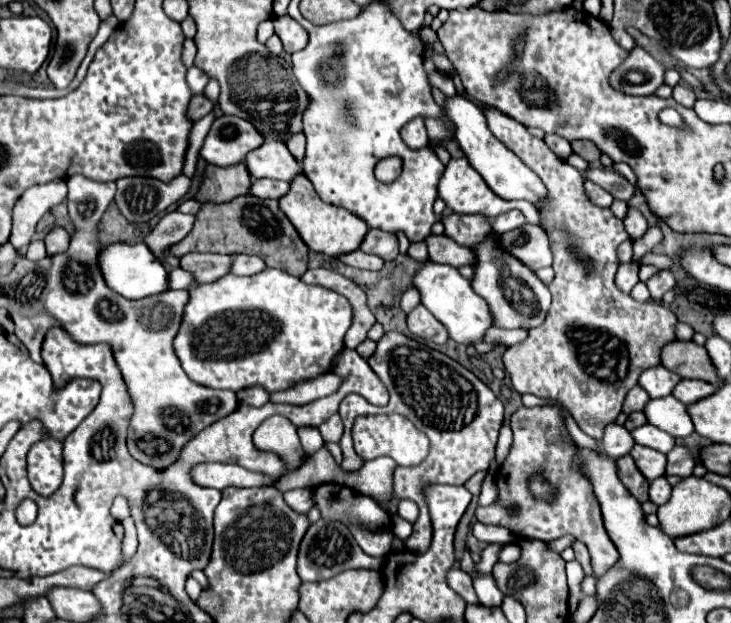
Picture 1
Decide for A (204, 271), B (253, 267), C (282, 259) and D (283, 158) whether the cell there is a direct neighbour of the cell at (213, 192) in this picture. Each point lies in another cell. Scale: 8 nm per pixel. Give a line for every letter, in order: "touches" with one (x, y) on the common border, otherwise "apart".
A: apart
B: apart
C: touches (225, 201)
D: touches (247, 170)

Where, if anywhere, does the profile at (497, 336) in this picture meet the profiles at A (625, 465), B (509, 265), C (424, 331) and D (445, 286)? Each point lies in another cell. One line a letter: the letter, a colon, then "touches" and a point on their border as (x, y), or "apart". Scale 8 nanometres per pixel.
A: apart
B: touches (511, 329)
C: apart
D: touches (485, 331)

